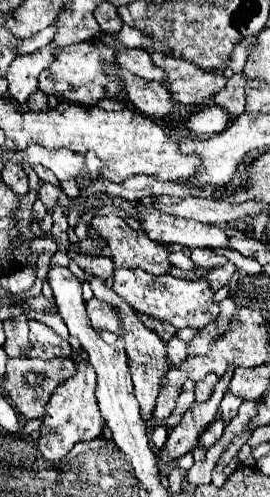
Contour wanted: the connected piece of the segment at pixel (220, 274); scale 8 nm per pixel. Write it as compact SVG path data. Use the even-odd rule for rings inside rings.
M228 262L228 264L220 266L220 268L214 268L214 270L204 272L204 274L202 274L202 278L204 278L204 280L208 280L208 282L212 284L212 290L218 290L218 288L222 288L222 286L226 286L226 284L228 284L228 280L230 280L230 276L232 276L232 272L234 272L234 264L232 264L232 262Z

